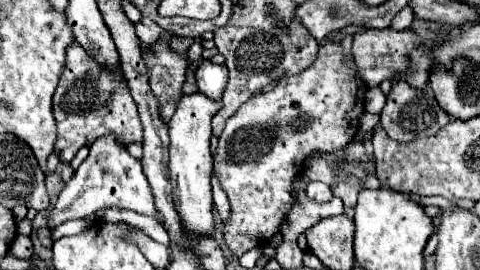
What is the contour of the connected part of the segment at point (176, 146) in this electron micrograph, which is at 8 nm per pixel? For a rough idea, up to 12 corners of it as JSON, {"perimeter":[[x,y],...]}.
{"perimeter":[[183,95],[169,121],[169,179],[187,241],[213,237],[211,117]]}

